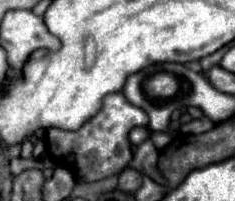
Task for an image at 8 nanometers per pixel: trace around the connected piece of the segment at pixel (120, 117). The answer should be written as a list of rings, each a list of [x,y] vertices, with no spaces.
[[[117,92],[117,94],[107,94],[103,98],[103,108],[97,116],[93,116],[89,122],[85,122],[79,130],[67,132],[59,128],[47,130],[47,140],[49,140],[49,150],[51,154],[59,154],[63,158],[71,158],[75,162],[75,174],[83,182],[93,182],[99,178],[107,178],[113,174],[119,174],[123,168],[133,158],[131,144],[129,144],[129,130],[135,126],[147,126],[149,118],[147,114],[129,104],[129,100]]]

